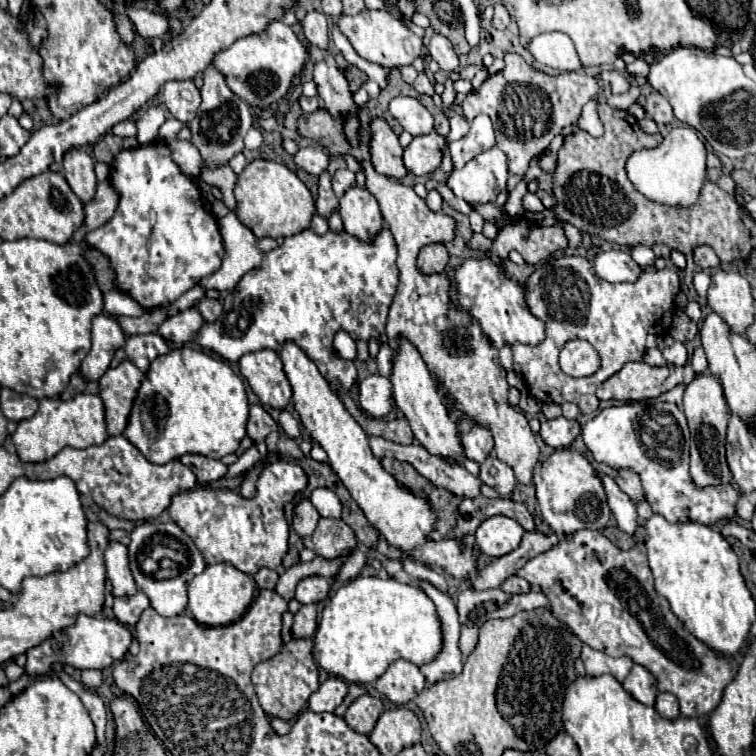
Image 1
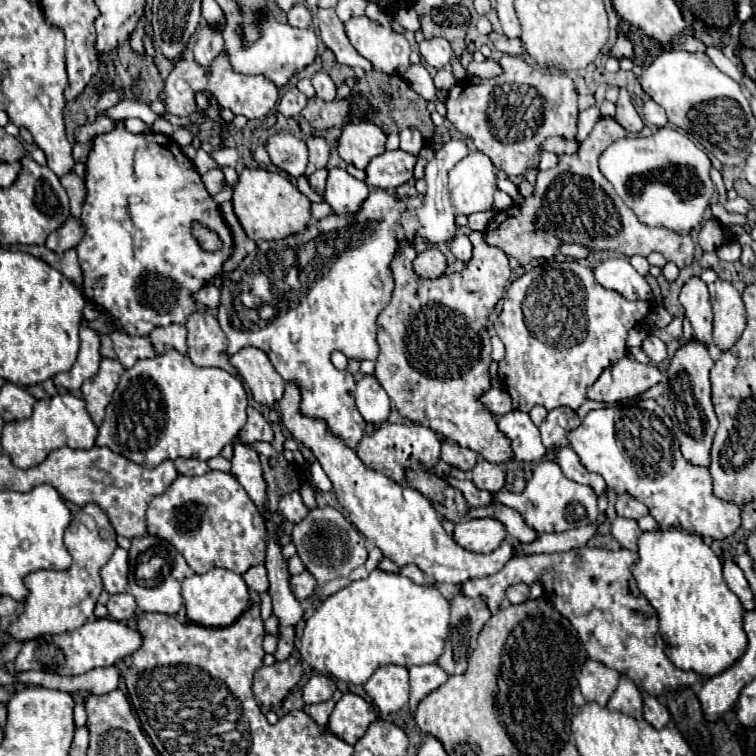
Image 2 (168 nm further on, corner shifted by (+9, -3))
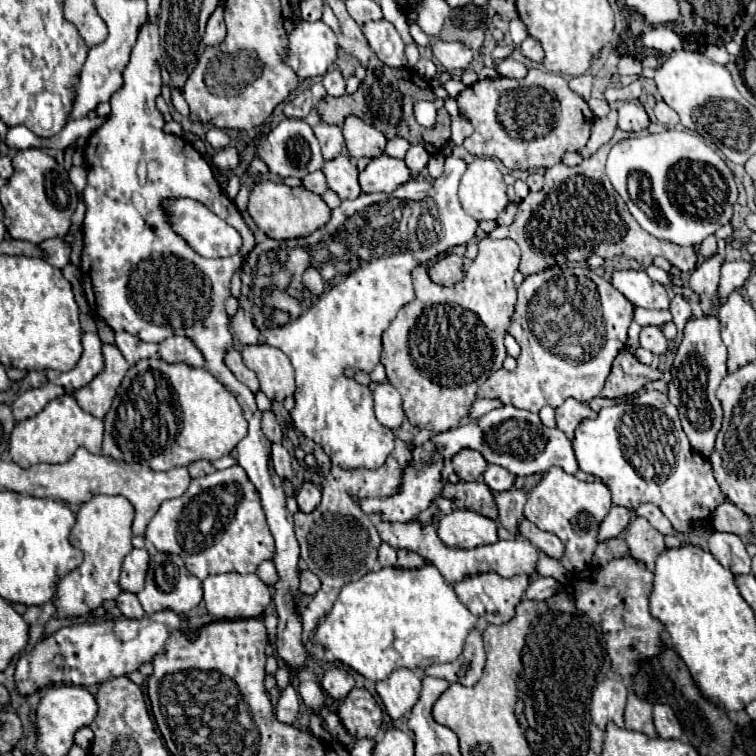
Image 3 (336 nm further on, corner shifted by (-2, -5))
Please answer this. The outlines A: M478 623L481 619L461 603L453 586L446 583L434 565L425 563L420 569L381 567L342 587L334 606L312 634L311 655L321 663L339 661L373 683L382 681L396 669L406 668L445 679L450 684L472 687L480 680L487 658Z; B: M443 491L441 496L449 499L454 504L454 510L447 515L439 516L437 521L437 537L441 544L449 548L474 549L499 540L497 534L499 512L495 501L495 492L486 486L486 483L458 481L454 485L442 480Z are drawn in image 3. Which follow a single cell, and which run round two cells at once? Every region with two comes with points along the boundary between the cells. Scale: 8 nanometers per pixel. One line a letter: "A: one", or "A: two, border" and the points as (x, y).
A: two, border (479, 627), (477, 626), (466, 637), (461, 653), (454, 660), (430, 664), (421, 670)
B: two, border (454, 507), (467, 508), (497, 521)

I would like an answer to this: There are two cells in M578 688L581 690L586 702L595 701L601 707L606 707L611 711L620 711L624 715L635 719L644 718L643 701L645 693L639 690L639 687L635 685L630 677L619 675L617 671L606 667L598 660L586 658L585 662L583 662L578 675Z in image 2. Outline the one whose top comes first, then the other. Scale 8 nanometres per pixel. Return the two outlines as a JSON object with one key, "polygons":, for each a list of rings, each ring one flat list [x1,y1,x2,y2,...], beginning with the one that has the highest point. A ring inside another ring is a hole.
{"polygons":[[[586,658,580,667,578,688,586,702,595,701,606,707,622,676,598,660]],[[623,675,619,678,617,689,607,703,606,709,620,711,624,715,635,719,644,718,643,701,645,693,639,690,630,677]]]}

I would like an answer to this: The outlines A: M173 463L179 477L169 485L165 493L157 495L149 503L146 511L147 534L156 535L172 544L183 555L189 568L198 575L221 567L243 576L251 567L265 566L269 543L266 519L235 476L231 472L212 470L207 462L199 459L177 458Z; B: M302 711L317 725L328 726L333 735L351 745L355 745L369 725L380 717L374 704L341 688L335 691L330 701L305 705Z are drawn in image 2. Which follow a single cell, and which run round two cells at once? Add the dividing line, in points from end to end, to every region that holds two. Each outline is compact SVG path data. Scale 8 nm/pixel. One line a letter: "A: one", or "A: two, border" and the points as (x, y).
A: two, border (212, 470), (200, 475), (179, 475)
B: two, border (344, 691), (334, 704), (328, 717), (328, 725)

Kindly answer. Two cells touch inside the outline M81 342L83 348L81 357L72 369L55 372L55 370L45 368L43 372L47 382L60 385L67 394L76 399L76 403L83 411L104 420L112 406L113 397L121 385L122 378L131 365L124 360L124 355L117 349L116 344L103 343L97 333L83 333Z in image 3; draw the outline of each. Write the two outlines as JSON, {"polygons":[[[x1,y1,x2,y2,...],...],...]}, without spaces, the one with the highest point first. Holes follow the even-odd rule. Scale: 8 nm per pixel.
{"polygons":[[[85,332,81,338,82,353,76,365,69,371,55,372,55,370,43,369,47,382,60,385,65,392,80,389,88,385,98,373,104,370,104,359,102,358,102,340,97,333]],[[102,343,101,352,104,370,98,373,88,385,80,389,68,390,66,393,76,399,76,403,83,411,104,420,112,406,113,397,121,385,122,378,131,365,124,360,124,355,117,349,116,344]]]}

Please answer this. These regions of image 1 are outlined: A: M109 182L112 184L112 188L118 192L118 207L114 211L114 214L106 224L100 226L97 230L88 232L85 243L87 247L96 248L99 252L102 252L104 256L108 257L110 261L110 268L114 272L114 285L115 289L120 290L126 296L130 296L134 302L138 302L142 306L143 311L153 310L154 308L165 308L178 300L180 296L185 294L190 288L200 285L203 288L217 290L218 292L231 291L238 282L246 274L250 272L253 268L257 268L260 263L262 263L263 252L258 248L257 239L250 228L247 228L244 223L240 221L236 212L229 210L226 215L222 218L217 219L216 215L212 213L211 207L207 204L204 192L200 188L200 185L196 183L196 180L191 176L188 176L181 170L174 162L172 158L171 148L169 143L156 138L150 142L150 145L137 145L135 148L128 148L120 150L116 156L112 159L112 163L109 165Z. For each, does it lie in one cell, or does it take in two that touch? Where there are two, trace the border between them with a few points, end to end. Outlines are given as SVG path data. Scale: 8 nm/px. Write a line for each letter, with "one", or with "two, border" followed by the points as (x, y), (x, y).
A: two, border (218, 219), (224, 254), (221, 264), (212, 273), (206, 275), (199, 284)

